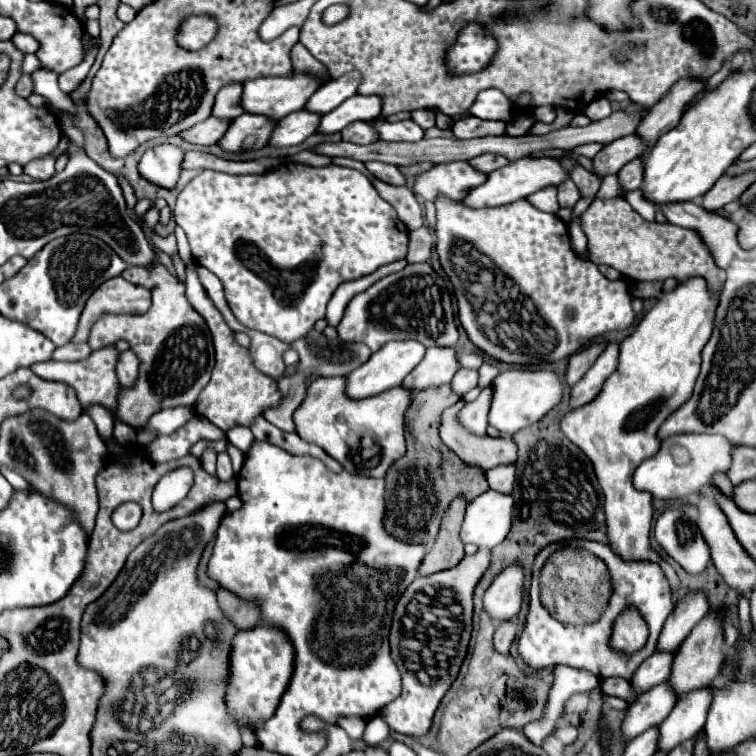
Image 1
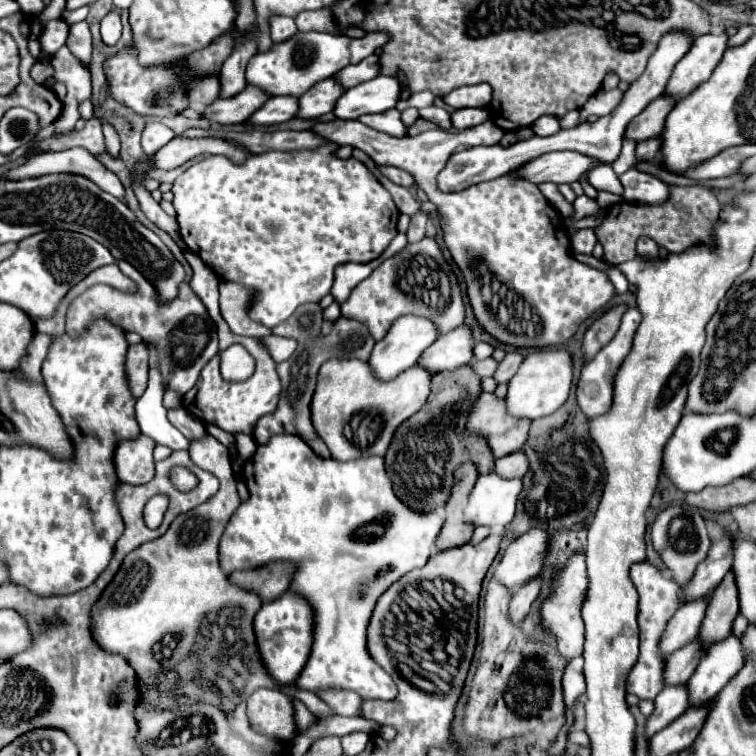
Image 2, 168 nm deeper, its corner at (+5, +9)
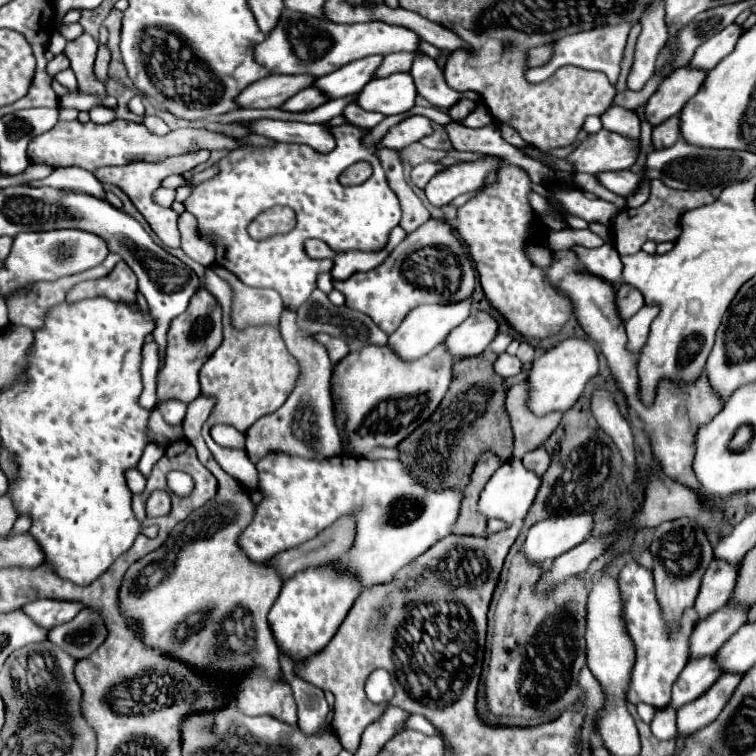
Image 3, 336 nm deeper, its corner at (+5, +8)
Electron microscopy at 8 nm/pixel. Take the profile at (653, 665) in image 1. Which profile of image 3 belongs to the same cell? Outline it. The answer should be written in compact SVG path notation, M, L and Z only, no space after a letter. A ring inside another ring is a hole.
M713 559L707 573L703 575L701 589L699 589L699 595L693 605L699 615L699 621L705 619L707 615L711 615L713 611L719 611L721 607L725 607L725 603L731 597L733 585L735 585L737 567L739 567L739 563L729 567L729 563L721 563L721 561Z

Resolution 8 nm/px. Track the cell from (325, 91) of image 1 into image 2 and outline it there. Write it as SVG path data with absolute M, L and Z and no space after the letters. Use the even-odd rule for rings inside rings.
M371 54L369 58L361 60L359 64L351 64L347 68L343 68L339 74L335 74L333 78L343 86L343 88L353 88L361 82L367 82L375 76L379 76L381 70L379 70L379 56L377 54Z

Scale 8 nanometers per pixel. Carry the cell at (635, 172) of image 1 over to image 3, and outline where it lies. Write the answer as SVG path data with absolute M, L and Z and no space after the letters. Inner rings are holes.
M669 117L665 123L653 127L653 135L651 135L651 141L653 141L653 149L665 149L665 147L671 147L673 143L677 143L679 139L679 117Z

